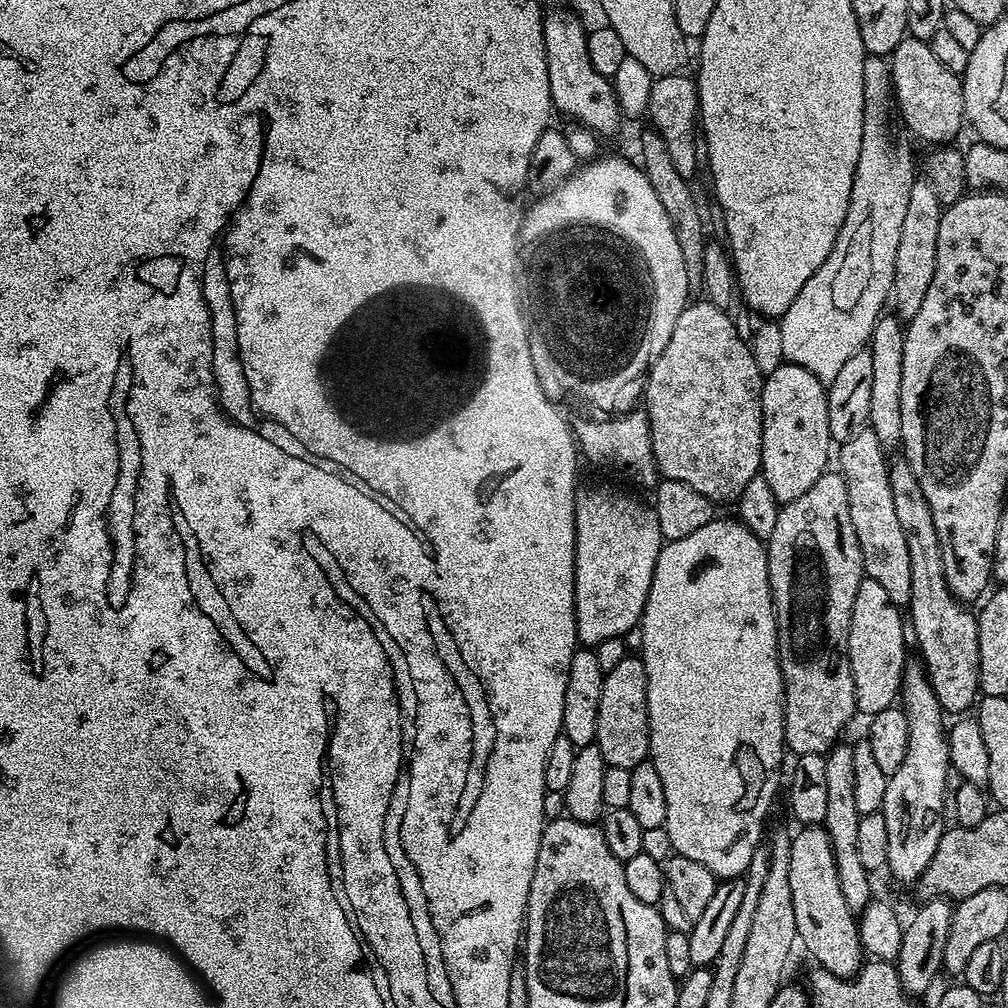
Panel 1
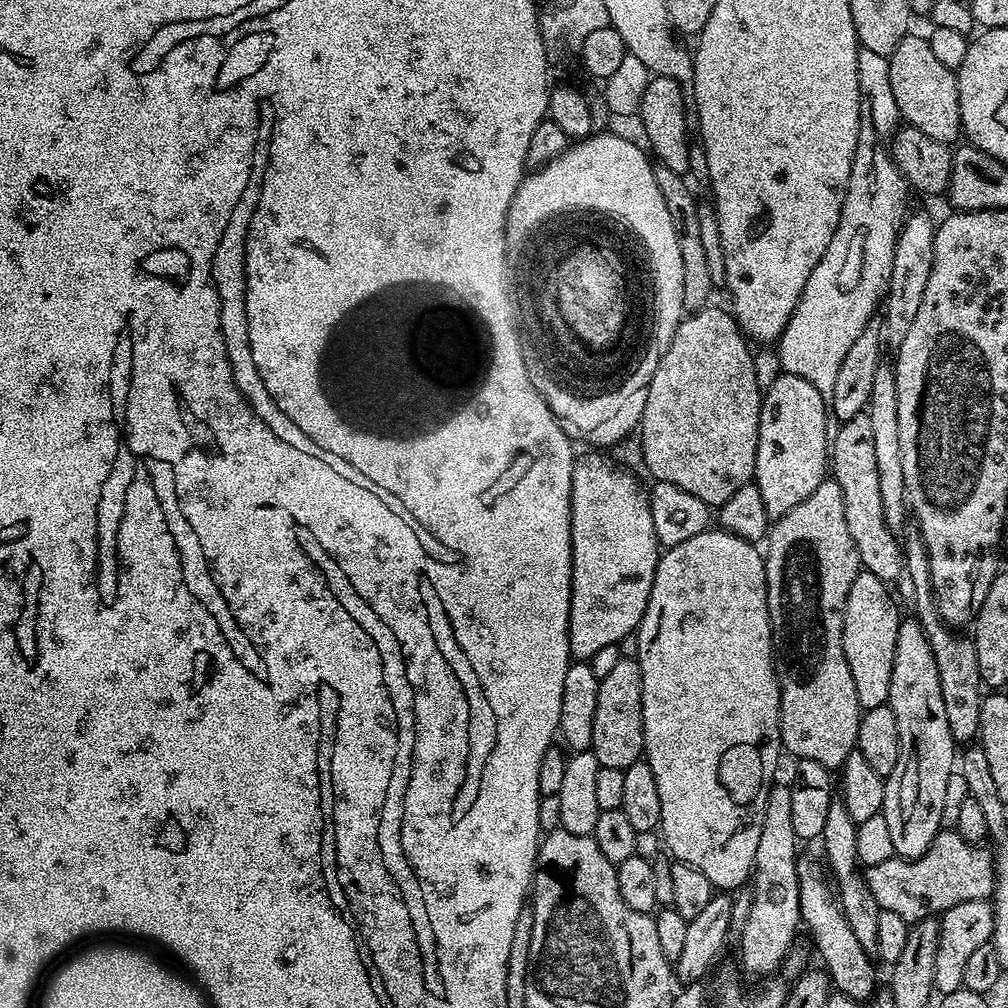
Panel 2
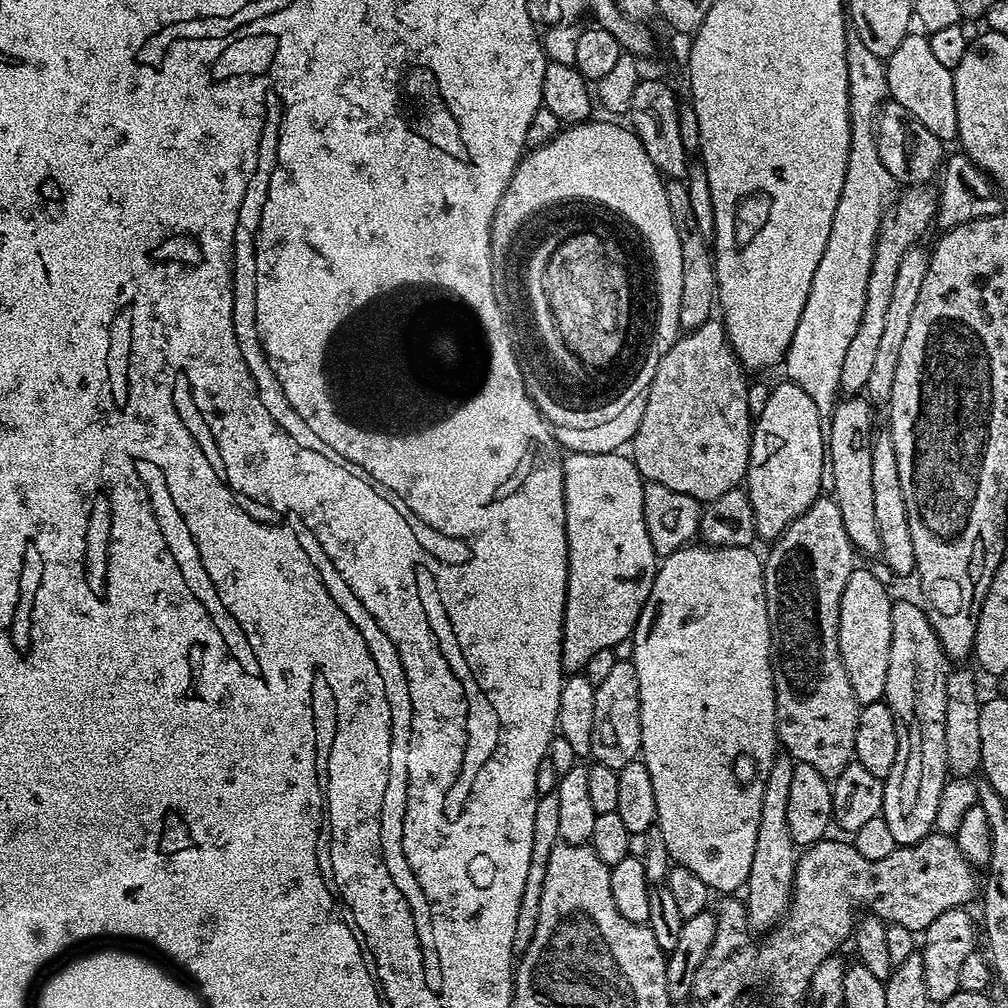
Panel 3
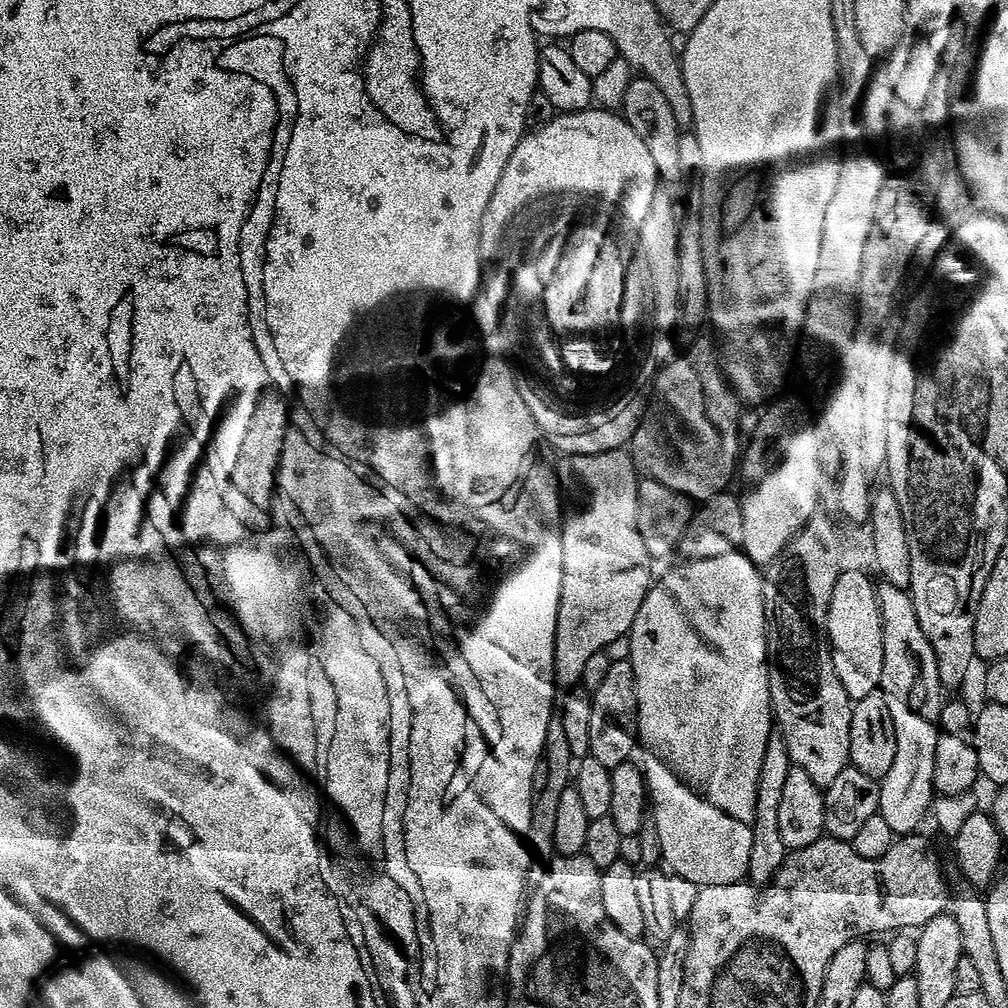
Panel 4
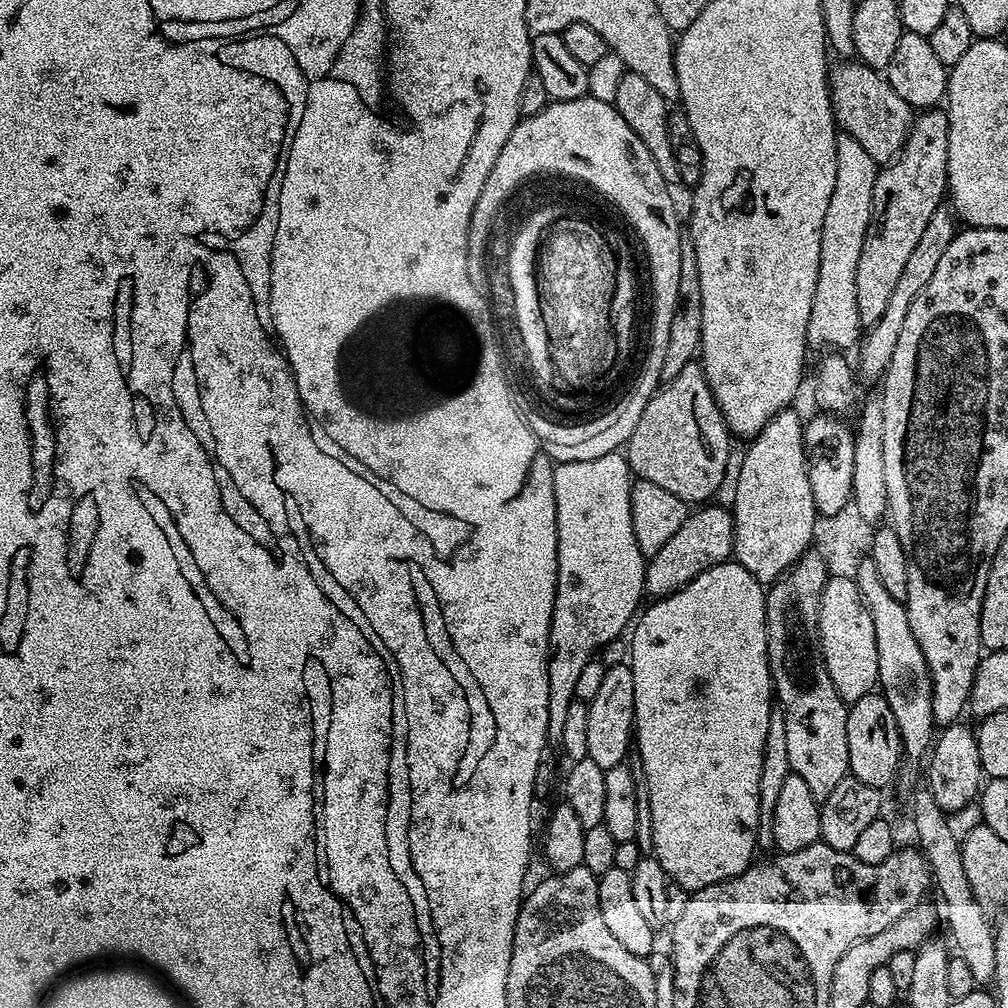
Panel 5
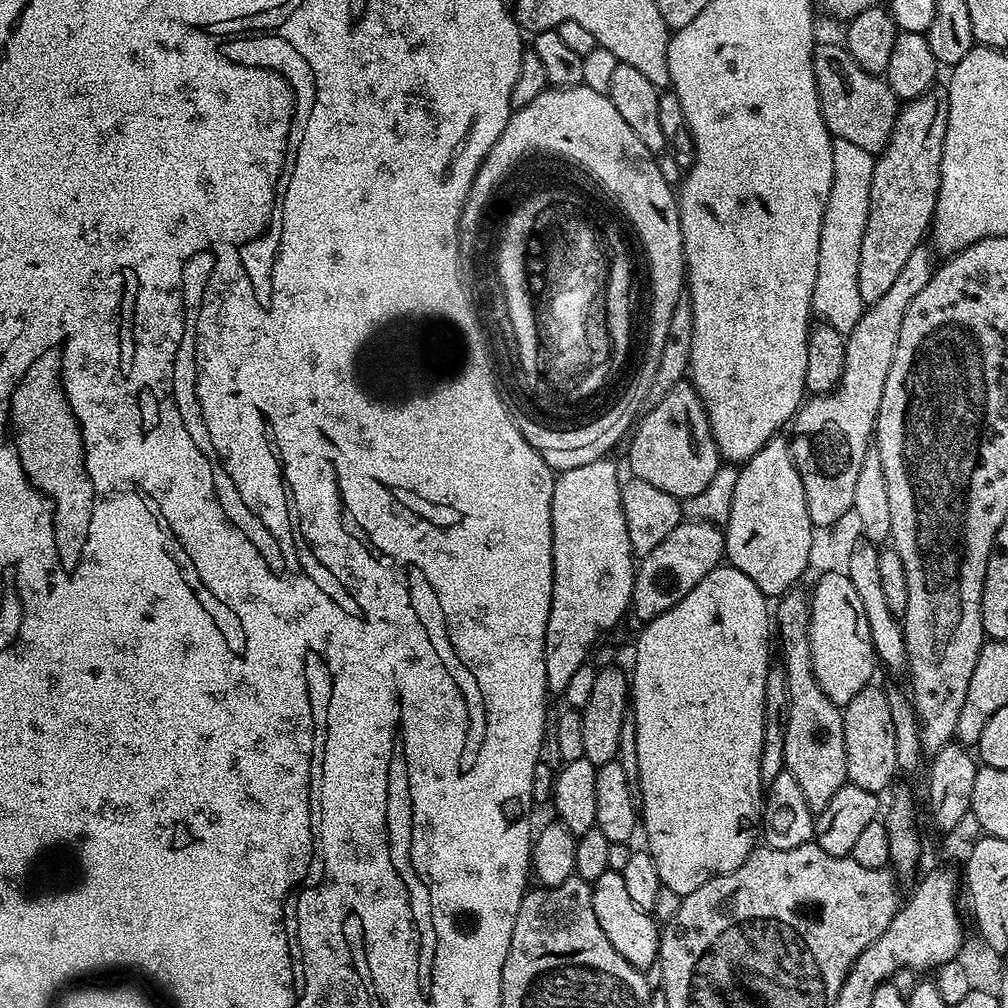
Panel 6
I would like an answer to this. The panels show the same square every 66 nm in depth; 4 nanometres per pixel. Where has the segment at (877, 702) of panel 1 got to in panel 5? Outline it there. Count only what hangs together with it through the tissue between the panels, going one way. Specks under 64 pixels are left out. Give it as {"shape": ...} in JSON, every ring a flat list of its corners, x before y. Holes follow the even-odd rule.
{"shape":[[829,575,820,603,820,649,830,674,830,682,834,682,845,704,851,706,855,700,877,687,880,675,878,642,874,642,874,622,870,622,870,610,855,579]]}

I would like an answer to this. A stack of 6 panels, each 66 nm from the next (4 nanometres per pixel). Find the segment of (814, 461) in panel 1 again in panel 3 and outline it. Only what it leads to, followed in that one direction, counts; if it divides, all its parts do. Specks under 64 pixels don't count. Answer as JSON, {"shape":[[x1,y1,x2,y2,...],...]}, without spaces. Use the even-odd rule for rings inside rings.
{"shape":[[783,382,764,400,760,408,760,417,755,417,752,426,752,441,748,455,748,475,746,491,750,498,750,506,754,506,754,522,756,535,761,541,775,541,813,504,821,495,820,483,826,480,826,430,820,424,818,406,802,386,791,382]]}

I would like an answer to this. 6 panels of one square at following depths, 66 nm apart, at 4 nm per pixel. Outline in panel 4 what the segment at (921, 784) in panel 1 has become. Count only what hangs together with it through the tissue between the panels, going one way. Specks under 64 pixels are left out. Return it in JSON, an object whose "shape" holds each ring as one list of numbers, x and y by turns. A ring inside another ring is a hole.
{"shape":[[880,580,876,584,878,610,882,614,882,678,878,689,886,698,886,706,890,706,890,718,894,718,894,762,890,770,880,780,879,816,886,818,893,834,912,834,929,815,933,807,934,789,934,754,938,746,940,733,940,710,942,707,942,689,938,678,938,658,934,654,934,646,922,634,922,626,918,626,918,614,914,614,914,602,905,589,890,586,890,582]]}

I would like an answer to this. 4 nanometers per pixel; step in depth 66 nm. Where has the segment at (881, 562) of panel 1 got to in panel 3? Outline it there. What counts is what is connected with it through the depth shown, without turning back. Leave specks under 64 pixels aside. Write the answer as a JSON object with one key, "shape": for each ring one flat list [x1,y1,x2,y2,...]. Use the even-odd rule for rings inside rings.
{"shape":[[844,398,837,403,830,426,826,430,826,456,830,461,831,495,836,505,842,510,842,526,850,538,857,553,865,552,874,558,880,556,880,539,878,522,874,518,874,494,872,493,872,471,870,471,870,454,872,453,873,405,864,398]]}

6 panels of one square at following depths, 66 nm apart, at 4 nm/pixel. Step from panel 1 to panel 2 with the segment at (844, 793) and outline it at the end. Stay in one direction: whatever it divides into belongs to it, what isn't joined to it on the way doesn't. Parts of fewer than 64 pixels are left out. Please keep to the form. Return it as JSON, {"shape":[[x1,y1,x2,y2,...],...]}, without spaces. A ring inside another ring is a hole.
{"shape":[[834,798,830,802,830,811,826,814,826,826,824,827,824,834,822,837,822,843,824,843,824,856,823,859,826,861,828,859,827,867,830,869,832,867,832,872,836,875,836,884,834,880,834,888,835,891,838,893,838,903,841,908,844,909,844,917,846,918,846,922,850,922,850,930,854,930,854,938,858,938,858,942,862,942,862,950,866,950,869,954,875,953,876,951,876,943,878,942,878,914,882,909,878,906,878,902,874,898,874,894,870,894,870,886,866,881,864,881,864,872,862,871,862,865,860,859,858,858,858,834,856,833,856,823,854,822,854,818,850,818,850,812,846,810,846,806,844,805,844,801,839,798]]}

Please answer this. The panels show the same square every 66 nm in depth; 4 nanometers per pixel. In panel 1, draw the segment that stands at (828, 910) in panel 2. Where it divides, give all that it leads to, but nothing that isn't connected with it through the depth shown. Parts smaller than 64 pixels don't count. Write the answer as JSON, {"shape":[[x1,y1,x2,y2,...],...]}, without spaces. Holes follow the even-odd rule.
{"shape":[[804,826,800,833,792,836,790,846,790,895,794,901,794,926,799,943,817,960,823,971,835,976,851,978,860,971,866,960,866,953,860,941,860,926,857,917,846,906,842,898,842,886,838,882,838,866,834,862,834,850,830,846,828,832,822,826]]}

